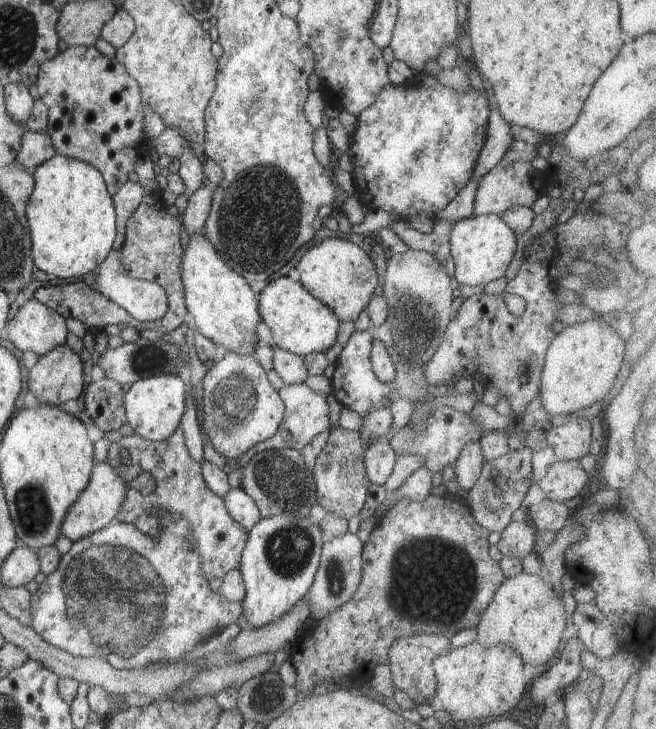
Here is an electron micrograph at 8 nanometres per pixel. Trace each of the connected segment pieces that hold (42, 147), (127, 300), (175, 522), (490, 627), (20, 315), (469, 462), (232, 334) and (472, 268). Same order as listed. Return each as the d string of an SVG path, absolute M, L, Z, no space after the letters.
M24 131L15 161L32 174L39 164L50 160L56 154L45 131Z
M113 248L107 254L107 257L96 265L94 270L83 276L84 282L90 285L92 289L107 296L112 302L116 302L118 306L126 310L130 316L140 321L140 323L155 322L162 319L169 308L165 288L157 282L131 277L121 258L121 249Z
M166 513L162 516L163 533L158 537L152 537L142 533L132 524L114 521L102 530L91 533L90 536L72 544L69 552L62 555L59 566L50 575L46 575L46 580L42 582L40 588L31 595L31 628L47 643L55 648L65 651L74 657L100 657L116 669L144 669L148 664L156 662L168 662L168 660L180 660L182 656L190 655L198 646L206 643L209 639L216 637L224 631L230 624L238 623L243 609L241 602L232 602L221 596L219 591L214 591L209 581L204 577L201 568L201 557L197 552L191 523L180 514Z
M522 571L506 578L497 588L494 598L477 624L475 641L486 648L499 644L508 645L523 658L524 663L538 668L554 658L562 642L564 628L566 615L561 596L540 575Z
M31 299L13 315L4 332L4 338L8 338L23 353L31 351L45 356L48 352L54 350L54 348L66 345L68 333L65 319L58 312L47 308L36 299Z
M470 441L458 455L454 464L456 486L469 491L486 462L479 441Z
M203 234L191 236L183 252L181 277L187 312L194 317L196 329L220 351L252 356L257 346L257 327L261 322L258 295L250 289L245 278L222 260Z
M497 214L470 216L456 221L452 224L450 244L451 256L456 264L454 277L465 290L471 286L484 286L504 277L518 246L516 232Z

